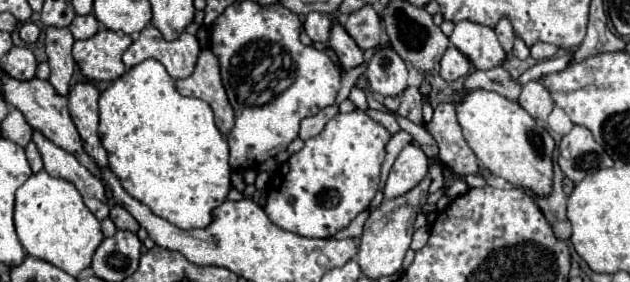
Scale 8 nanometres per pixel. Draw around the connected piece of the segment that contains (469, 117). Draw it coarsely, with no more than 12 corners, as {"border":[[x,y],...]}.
{"border":[[517,101],[455,103],[479,163],[547,195],[555,141]]}

